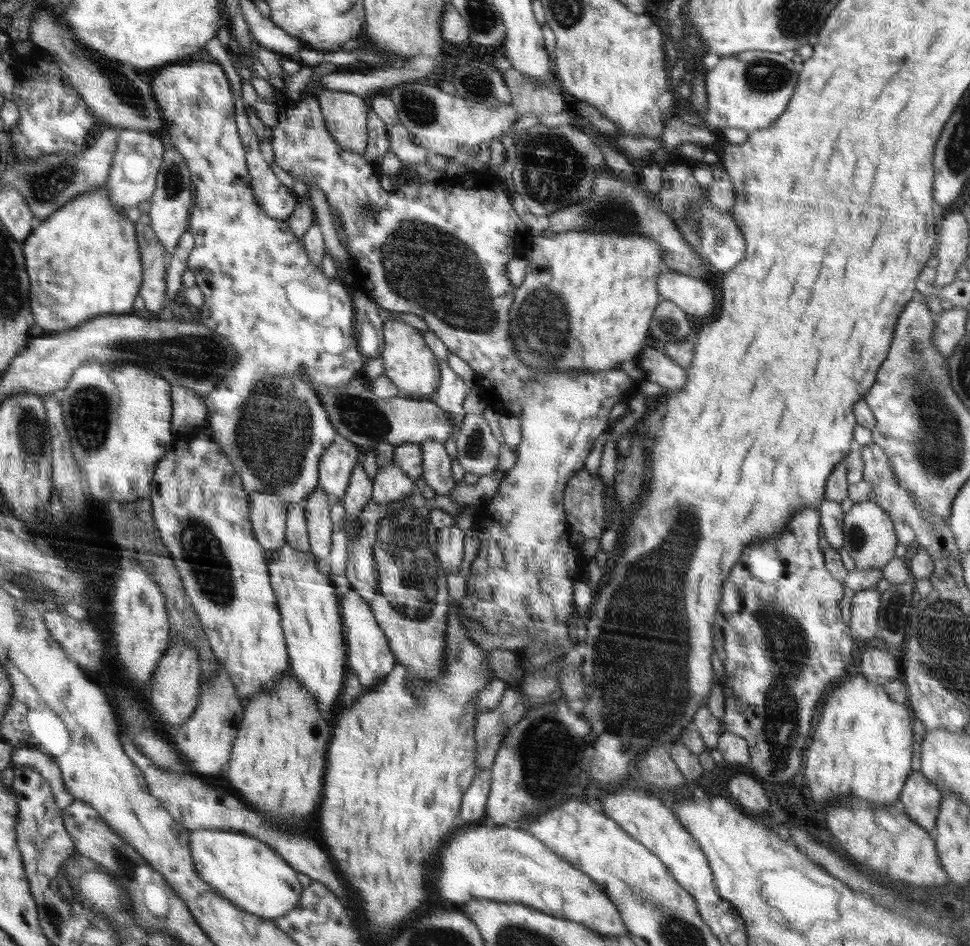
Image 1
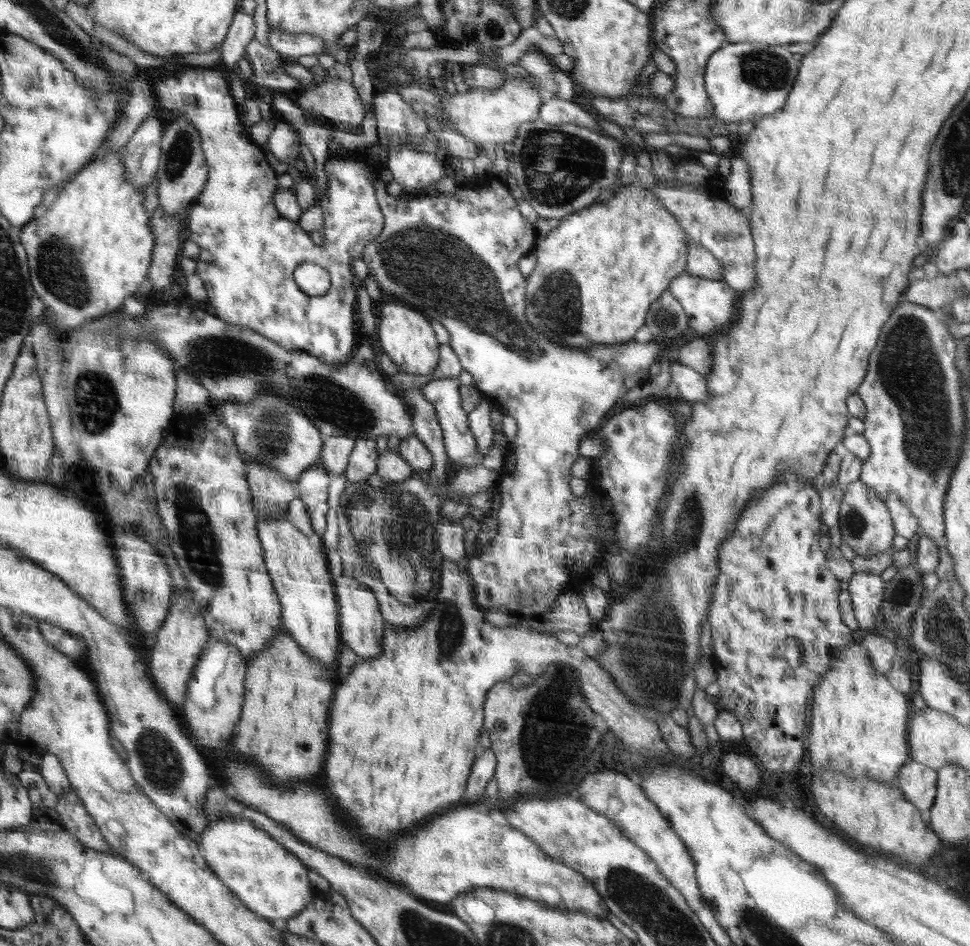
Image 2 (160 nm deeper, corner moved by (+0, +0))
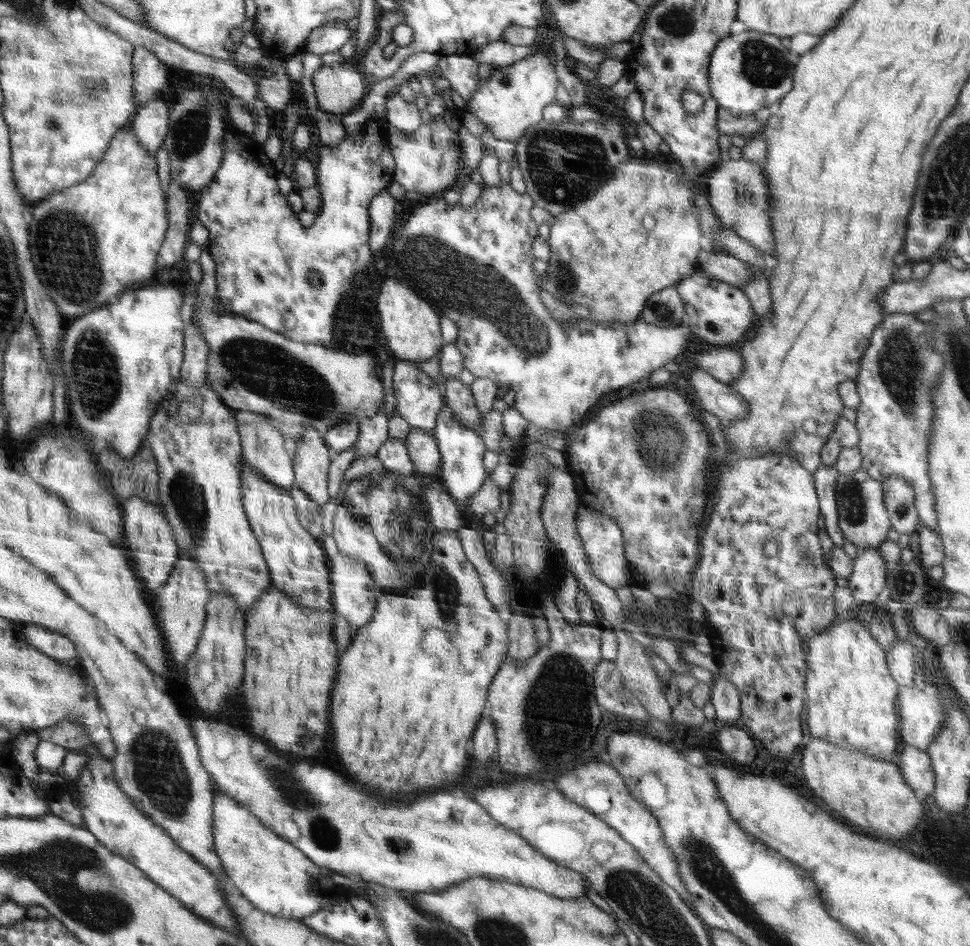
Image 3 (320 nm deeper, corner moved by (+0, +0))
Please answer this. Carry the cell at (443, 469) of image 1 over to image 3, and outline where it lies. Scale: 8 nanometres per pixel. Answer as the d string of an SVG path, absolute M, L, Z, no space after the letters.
M399 360L395 363L393 382L395 408L411 428L433 434L436 417L443 406L442 387L416 367L416 363Z

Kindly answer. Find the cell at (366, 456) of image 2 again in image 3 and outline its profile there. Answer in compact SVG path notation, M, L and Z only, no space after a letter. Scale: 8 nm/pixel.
M385 401L377 408L376 414L366 417L361 422L361 435L358 437L358 445L354 446L355 458L368 458L374 456L380 445L389 440L389 418L386 417Z

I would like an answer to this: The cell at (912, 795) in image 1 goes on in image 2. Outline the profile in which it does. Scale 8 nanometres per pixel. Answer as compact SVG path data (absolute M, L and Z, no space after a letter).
M909 760L898 771L898 788L916 808L928 812L937 790L937 771L918 761Z

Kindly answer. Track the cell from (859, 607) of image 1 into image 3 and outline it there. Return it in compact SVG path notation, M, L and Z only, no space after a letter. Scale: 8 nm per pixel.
M868 547L859 551L853 560L847 586L859 604L882 602L883 595L888 592L887 565L879 548Z

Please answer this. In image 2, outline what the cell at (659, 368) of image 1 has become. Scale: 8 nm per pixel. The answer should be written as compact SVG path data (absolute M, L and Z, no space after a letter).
M671 363L669 369L671 381L678 386L679 398L690 402L700 402L709 398L705 375L682 363Z

